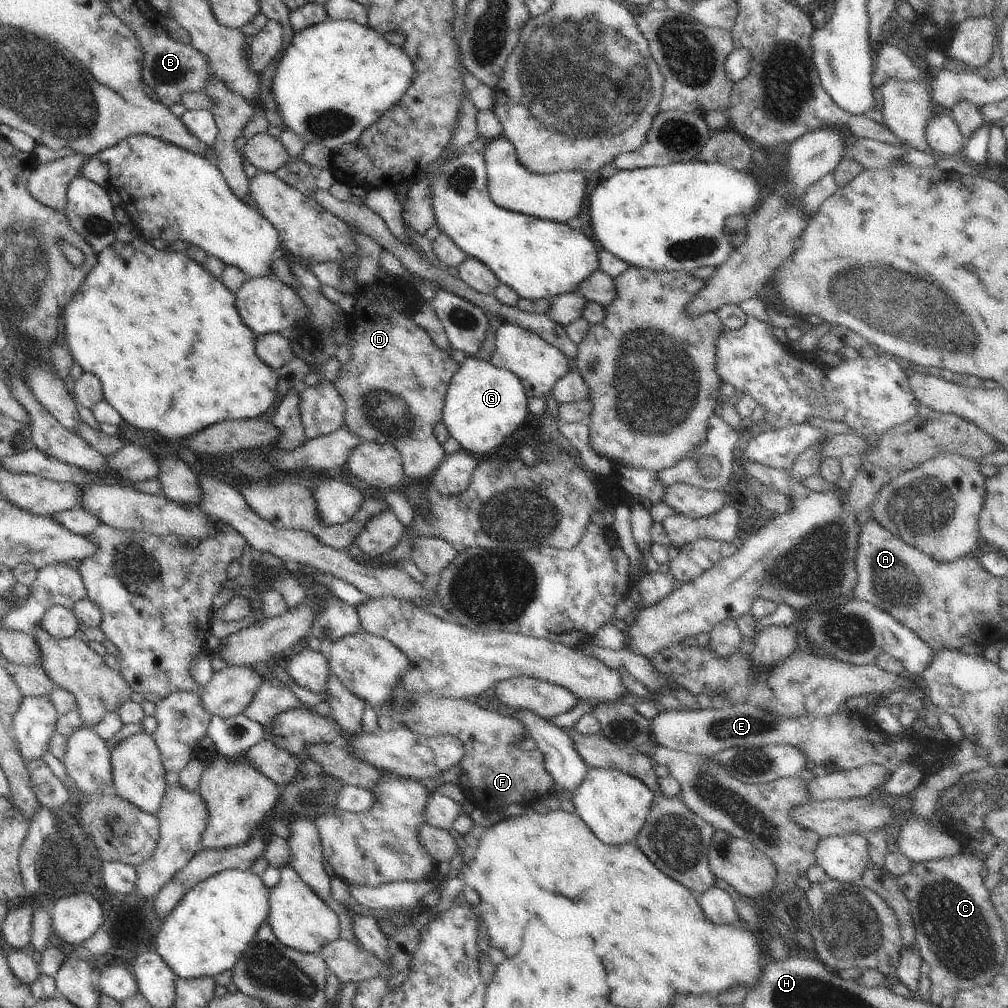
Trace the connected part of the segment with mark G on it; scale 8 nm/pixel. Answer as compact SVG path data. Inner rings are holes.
M469 358L451 378L440 420L449 436L455 438L462 449L480 460L494 456L508 439L514 437L514 432L526 422L528 413L528 397L518 376L506 369L496 368L491 362Z

